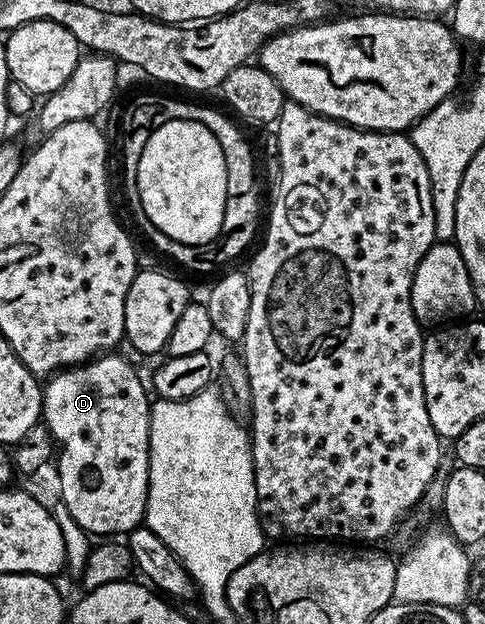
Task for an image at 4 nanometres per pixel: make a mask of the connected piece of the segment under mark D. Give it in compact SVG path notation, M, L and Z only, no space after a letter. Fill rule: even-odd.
M103 354L103 355L100 355L100 356L99 356L99 357L98 357L98 358L96 358L96 359L93 359L93 360L89 360L89 361L87 361L87 363L85 363L85 364L81 364L81 365L78 365L78 366L76 366L76 367L74 367L74 368L68 368L68 369L66 369L66 370L64 370L64 371L62 371L62 372L57 372L57 373L55 373L55 375L54 375L54 376L52 376L52 377L50 377L50 379L48 379L48 380L47 380L47 381L46 381L46 384L45 384L45 387L44 387L44 388L43 388L43 414L42 414L42 417L41 417L41 420L42 420L42 423L44 423L44 424L46 424L46 426L47 426L47 429L48 429L48 430L49 430L49 431L51 431L51 436L52 436L52 438L53 438L53 439L54 439L54 440L55 440L55 443L56 443L56 445L57 445L57 464L58 464L58 460L59 460L59 492L60 492L60 494L61 494L61 495L63 495L63 504L64 504L64 506L65 506L65 507L67 507L67 512L68 512L68 514L69 514L69 515L71 515L71 516L72 516L72 518L73 518L73 519L75 519L75 524L76 524L76 526L77 526L77 527L79 527L79 528L84 528L84 530L85 530L85 531L87 531L87 532L92 532L92 534L93 534L93 535L95 535L95 536L99 536L99 537L97 537L97 538L114 538L114 537L113 537L113 536L115 536L115 535L117 535L117 534L118 534L118 532L120 532L120 534L126 534L126 533L128 533L128 532L132 532L132 530L134 530L134 528L138 528L138 527L140 527L140 525L142 525L142 524L143 524L143 523L144 523L144 520L145 520L145 517L146 517L146 514L147 514L147 463L148 463L148 462L149 462L149 458L150 458L150 457L151 457L151 454L150 454L150 451L149 451L149 449L148 449L148 447L147 447L147 433L148 433L148 432L150 432L150 431L151 431L151 404L150 404L150 403L149 403L149 399L148 399L148 400L147 400L147 392L146 392L146 390L145 390L145 389L143 389L143 384L142 384L142 382L141 382L141 381L139 381L139 376L138 376L138 374L137 374L137 373L135 373L135 368L134 368L134 366L133 366L133 365L131 365L131 364L130 364L130 362L129 362L129 361L127 361L127 360L122 360L122 358L121 358L121 357L119 357L119 356L115 356L115 355L119 355L119 354ZM113 473L114 473L114 475L115 475L115 476L116 476L116 477L118 477L118 480L117 480L117 488L118 488L118 491L116 491L116 492L114 492L114 491L112 491L112 492L99 492L99 476L113 476Z

